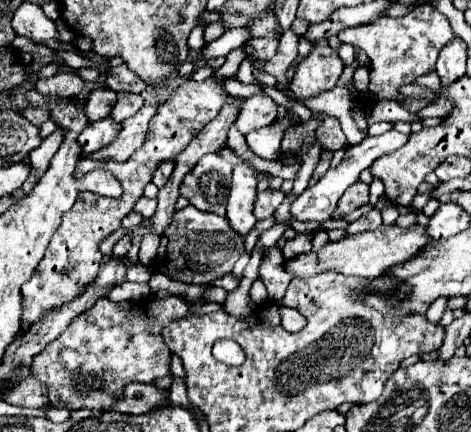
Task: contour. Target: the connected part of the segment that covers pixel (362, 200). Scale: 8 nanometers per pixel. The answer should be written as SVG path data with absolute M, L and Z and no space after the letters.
M360 180L352 184L340 198L340 206L338 206L338 212L336 212L334 220L346 216L348 212L352 212L352 210L356 210L360 206L369 204L369 196L370 187L368 184Z

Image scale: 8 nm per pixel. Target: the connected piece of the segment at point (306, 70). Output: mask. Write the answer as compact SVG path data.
M318 46L300 62L290 88L298 100L314 98L336 86L342 68L344 64L334 50Z

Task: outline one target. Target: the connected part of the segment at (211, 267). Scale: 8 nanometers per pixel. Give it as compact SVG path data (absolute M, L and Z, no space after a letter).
M190 204L184 210L174 212L174 220L170 228L164 232L164 244L158 248L158 258L162 262L170 262L176 266L176 270L162 270L174 280L190 284L208 284L232 272L236 260L246 252L244 242L246 238L236 234L228 226L226 216L200 212Z

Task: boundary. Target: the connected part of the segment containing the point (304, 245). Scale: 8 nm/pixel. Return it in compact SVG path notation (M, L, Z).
M296 234L292 240L286 242L286 246L282 248L282 254L286 260L292 260L300 254L308 254L312 250L312 242L308 238L304 238L304 234Z

